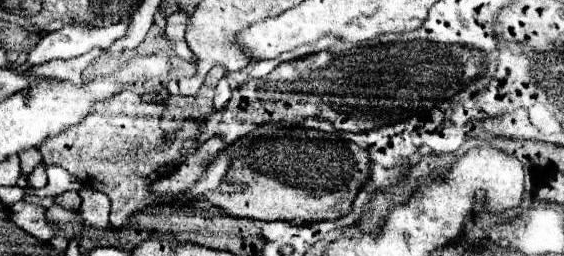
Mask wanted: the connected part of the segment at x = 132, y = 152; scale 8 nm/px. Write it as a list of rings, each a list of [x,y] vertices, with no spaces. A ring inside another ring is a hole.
[[[123,91],[108,99],[107,104],[103,102],[97,106],[83,122],[43,140],[39,146],[43,164],[61,166],[69,174],[77,176],[85,186],[107,194],[111,200],[111,224],[123,226],[133,212],[147,206],[149,186],[181,166],[179,148],[183,142],[199,136],[201,122],[185,120],[175,142],[165,146],[163,152],[155,152],[163,136],[163,130],[159,128],[161,112],[161,104],[143,102],[137,94]],[[63,162],[71,162],[71,166],[63,166]]]

